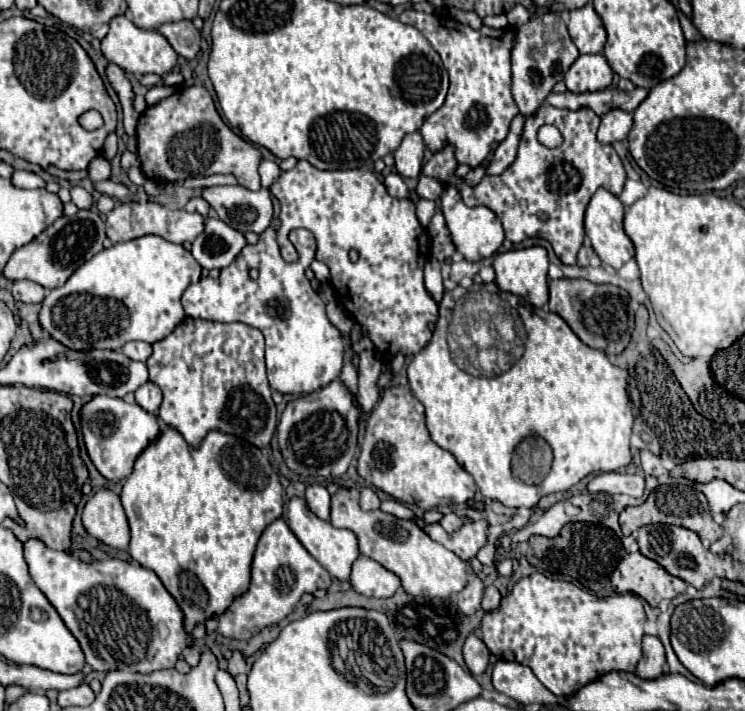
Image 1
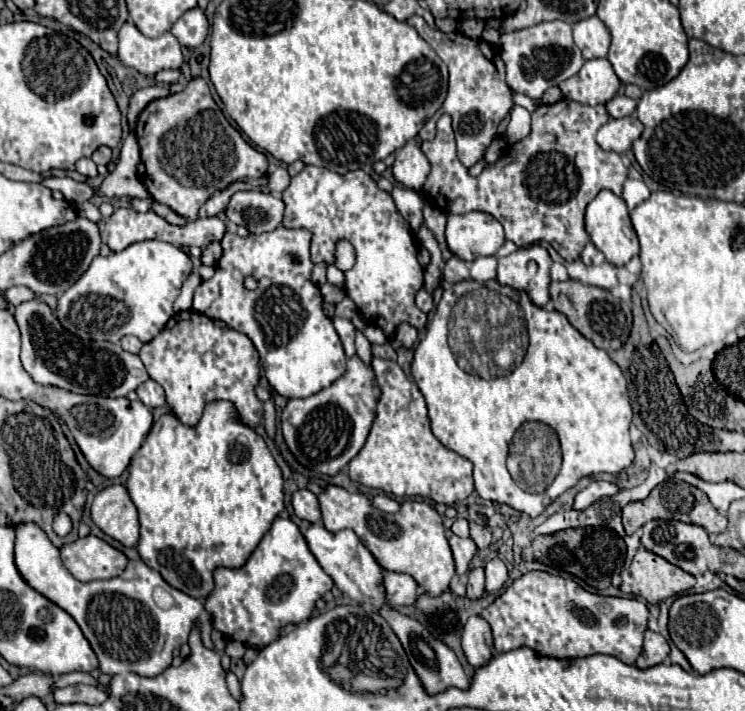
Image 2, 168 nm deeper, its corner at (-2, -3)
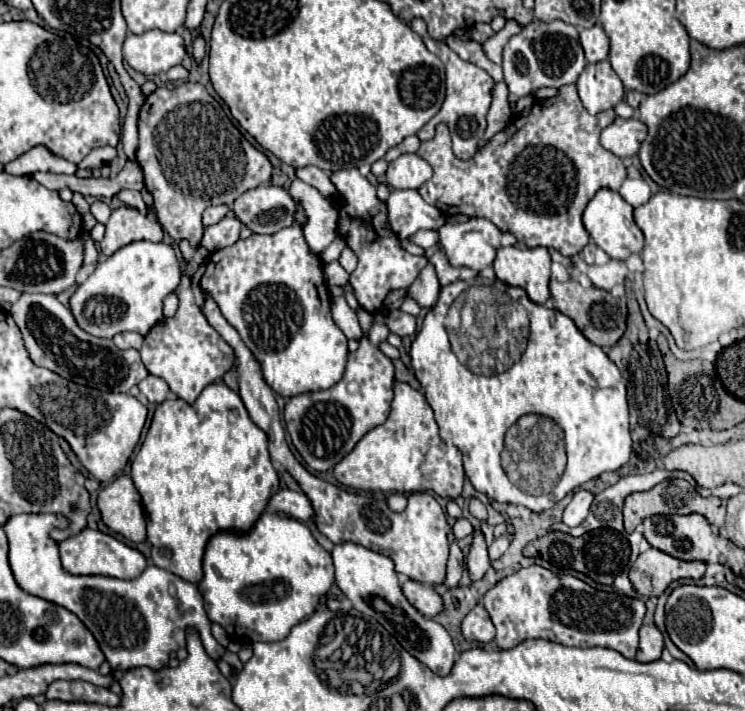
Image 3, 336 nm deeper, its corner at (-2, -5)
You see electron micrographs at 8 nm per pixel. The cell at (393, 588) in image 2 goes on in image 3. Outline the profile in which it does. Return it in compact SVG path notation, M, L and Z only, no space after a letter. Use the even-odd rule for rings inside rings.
M408 579L408 581L402 583L402 591L404 591L404 597L424 617L434 617L434 615L438 615L438 611L442 611L442 599L440 599L440 595L432 587Z

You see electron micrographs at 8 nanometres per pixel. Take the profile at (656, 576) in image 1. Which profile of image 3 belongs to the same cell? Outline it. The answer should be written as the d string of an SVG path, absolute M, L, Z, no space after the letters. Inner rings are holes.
M648 549L638 555L630 569L630 581L640 597L660 597L676 579L698 581L706 565L698 561L680 561L658 549Z

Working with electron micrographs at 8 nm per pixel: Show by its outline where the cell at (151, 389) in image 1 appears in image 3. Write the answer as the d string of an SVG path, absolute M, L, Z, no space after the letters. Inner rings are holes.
M148 375L144 381L140 381L138 387L140 387L140 393L142 393L150 403L156 403L156 405L164 403L164 401L168 399L168 393L170 393L166 381L160 379L160 377L154 377L154 375Z

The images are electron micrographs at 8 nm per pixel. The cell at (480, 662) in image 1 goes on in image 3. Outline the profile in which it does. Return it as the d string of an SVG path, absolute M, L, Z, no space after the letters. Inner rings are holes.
M476 605L462 621L462 635L466 641L478 641L478 643L490 643L494 641L494 625L490 621L490 615L482 605Z

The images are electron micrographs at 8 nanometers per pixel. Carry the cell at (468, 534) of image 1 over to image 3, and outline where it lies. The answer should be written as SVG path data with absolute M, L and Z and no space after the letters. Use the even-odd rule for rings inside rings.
M452 541L450 543L450 559L448 559L448 575L444 579L444 585L456 587L462 577L462 571L464 571L464 555L462 555L462 549L458 547L458 543Z

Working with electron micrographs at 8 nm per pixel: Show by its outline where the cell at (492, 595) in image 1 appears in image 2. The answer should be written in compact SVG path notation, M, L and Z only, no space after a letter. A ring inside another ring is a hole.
M498 557L486 561L484 569L486 569L486 591L488 593L496 593L506 583L508 569L506 569L504 561L498 559Z

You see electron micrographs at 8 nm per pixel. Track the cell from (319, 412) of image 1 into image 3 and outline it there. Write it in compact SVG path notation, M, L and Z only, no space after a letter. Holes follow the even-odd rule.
M374 323L368 337L362 337L358 351L348 353L346 373L344 377L326 391L302 393L290 397L284 407L286 431L302 455L308 467L314 471L328 471L336 467L354 447L356 443L374 427L382 425L390 413L392 381L394 381L394 365L392 361L378 349L378 343L388 337L388 327L384 323ZM356 381L360 385L358 393L348 391L348 383Z

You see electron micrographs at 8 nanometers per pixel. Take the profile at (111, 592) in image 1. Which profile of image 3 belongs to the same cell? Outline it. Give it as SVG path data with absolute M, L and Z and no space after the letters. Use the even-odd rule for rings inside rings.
M14 515L8 519L8 523L2 527L8 535L8 543L10 543L10 567L14 573L16 583L30 595L42 597L46 601L52 601L68 611L72 611L94 635L94 639L98 641L102 653L106 655L106 661L110 663L112 671L128 671L134 667L150 667L152 671L160 671L168 665L168 657L170 651L178 651L180 647L184 647L186 643L186 627L194 627L200 633L202 645L206 649L206 653L218 661L224 655L224 647L218 645L218 641L212 637L212 623L204 611L204 601L202 595L198 591L196 585L182 581L180 577L172 575L170 571L164 571L152 563L148 563L148 567L130 581L122 581L122 579L114 579L114 577L102 577L102 575L70 575L68 571L62 569L60 565L60 555L58 555L58 543L54 543L46 529L44 529L44 519L40 519L40 515Z

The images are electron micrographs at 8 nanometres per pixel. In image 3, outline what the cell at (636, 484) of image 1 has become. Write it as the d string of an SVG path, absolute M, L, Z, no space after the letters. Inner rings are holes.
M576 491L572 501L568 503L568 507L564 509L564 517L562 521L568 525L568 527L576 527L580 525L586 517L588 517L588 511L590 511L590 505L592 505L592 499L594 495L590 491Z

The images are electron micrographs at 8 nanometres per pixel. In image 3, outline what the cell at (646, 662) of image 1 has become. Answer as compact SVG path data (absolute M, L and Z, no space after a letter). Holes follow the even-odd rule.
M652 623L652 625L644 625L644 627L640 629L640 647L638 647L636 661L640 661L640 663L658 661L662 649L664 649L662 633L656 629L654 623Z

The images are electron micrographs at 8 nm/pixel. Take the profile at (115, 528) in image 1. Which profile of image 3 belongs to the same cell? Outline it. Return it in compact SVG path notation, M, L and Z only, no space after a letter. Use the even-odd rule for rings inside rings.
M130 475L114 479L98 493L98 511L110 531L134 543L146 539L146 515Z

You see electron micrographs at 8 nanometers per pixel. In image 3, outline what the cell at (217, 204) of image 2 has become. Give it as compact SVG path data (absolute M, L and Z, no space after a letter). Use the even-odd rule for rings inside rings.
M214 205L214 207L208 207L208 209L204 211L204 225L214 225L214 223L218 223L228 211L230 211L228 205Z

